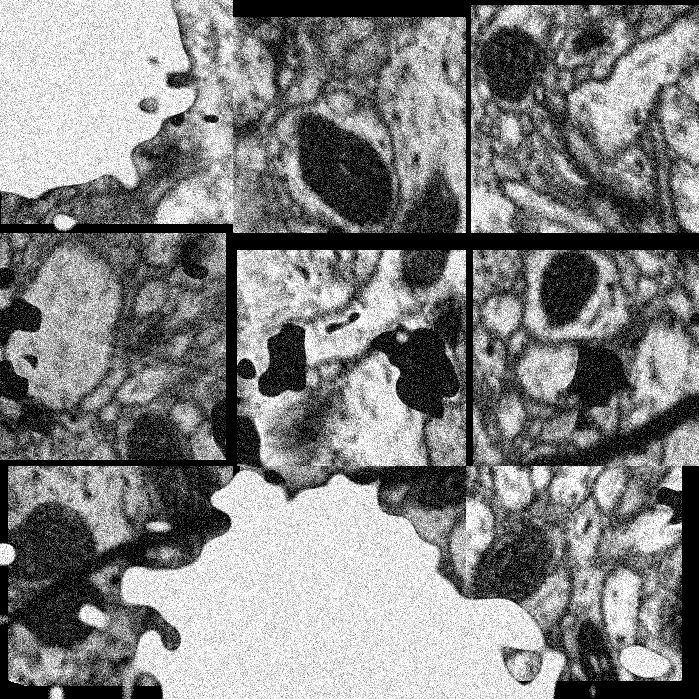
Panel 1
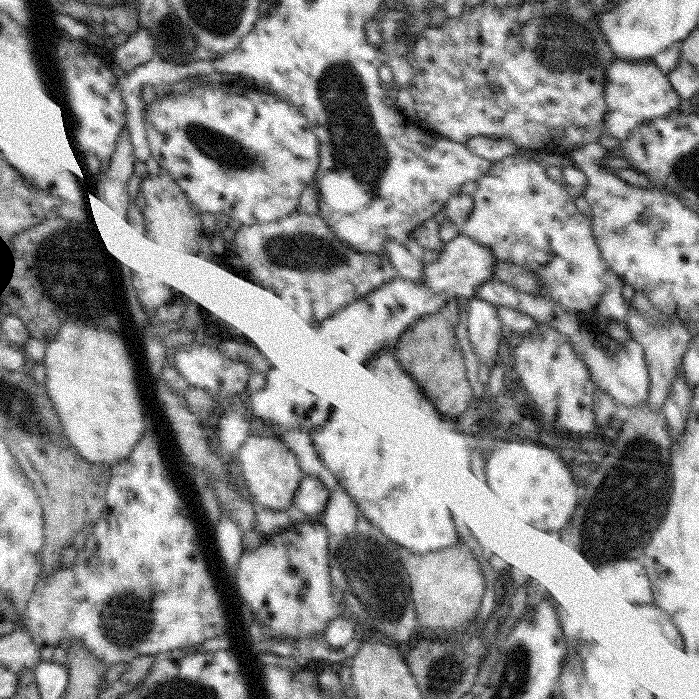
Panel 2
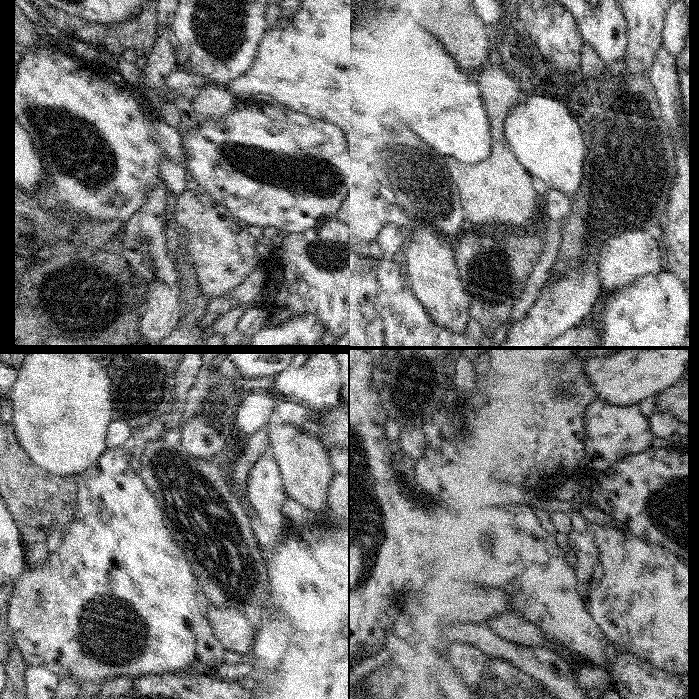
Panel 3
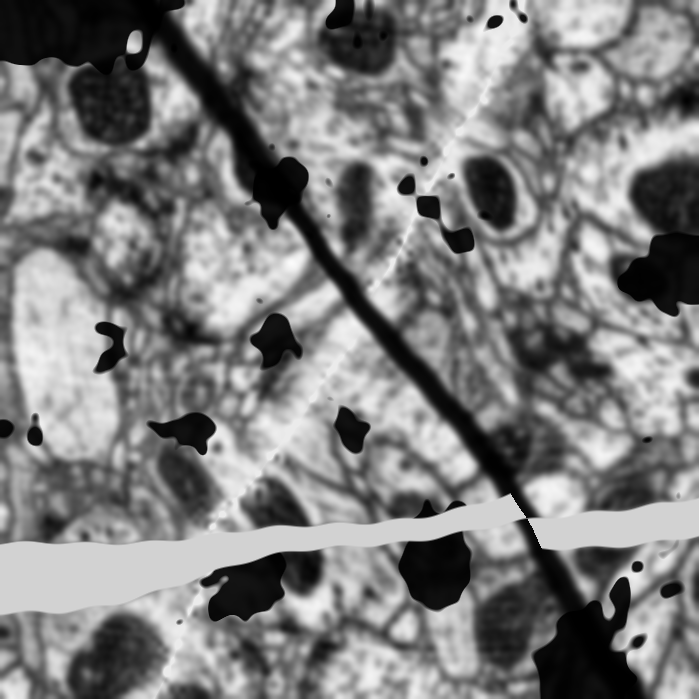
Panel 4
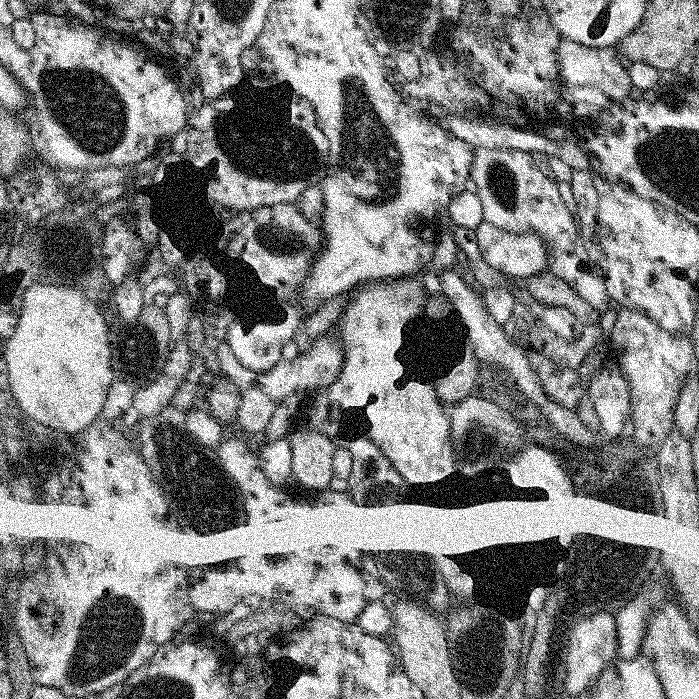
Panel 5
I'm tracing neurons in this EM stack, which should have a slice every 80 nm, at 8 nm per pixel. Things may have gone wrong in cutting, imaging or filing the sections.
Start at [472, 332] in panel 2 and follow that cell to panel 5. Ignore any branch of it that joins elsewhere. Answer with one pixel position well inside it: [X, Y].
[500, 302]

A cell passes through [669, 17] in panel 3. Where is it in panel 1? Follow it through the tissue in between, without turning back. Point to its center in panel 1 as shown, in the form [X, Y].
[609, 488]

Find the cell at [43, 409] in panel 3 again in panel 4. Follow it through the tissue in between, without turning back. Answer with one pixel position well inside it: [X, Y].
[70, 394]

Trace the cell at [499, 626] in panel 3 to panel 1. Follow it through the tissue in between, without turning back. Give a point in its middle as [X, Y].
[563, 428]

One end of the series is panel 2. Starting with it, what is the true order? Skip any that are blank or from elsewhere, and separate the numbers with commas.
2, 3, 5, 1, 4

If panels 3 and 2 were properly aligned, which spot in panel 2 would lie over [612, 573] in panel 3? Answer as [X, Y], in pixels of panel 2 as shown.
[628, 223]

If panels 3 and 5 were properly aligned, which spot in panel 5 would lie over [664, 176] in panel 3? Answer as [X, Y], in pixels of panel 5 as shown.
[643, 564]

